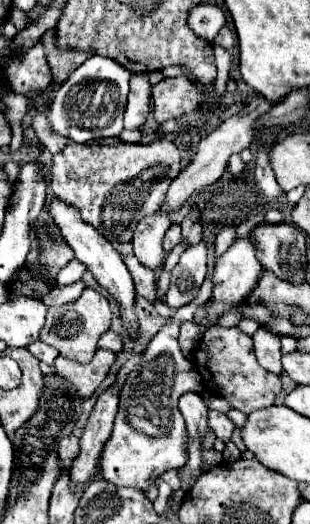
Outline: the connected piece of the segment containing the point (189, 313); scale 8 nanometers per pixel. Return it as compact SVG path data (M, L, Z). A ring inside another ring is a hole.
M208 274L198 296L188 306L178 308L166 322L166 326L152 338L148 352L142 356L142 362L128 374L120 390L120 406L114 418L114 430L106 440L98 462L102 478L112 482L114 486L130 486L148 492L148 488L166 470L178 468L186 462L186 430L182 414L178 410L178 396L186 392L202 392L204 384L200 382L198 386L200 374L196 374L192 362L184 358L178 346L178 334L184 322L194 320L196 308L210 298L210 290L212 278Z

